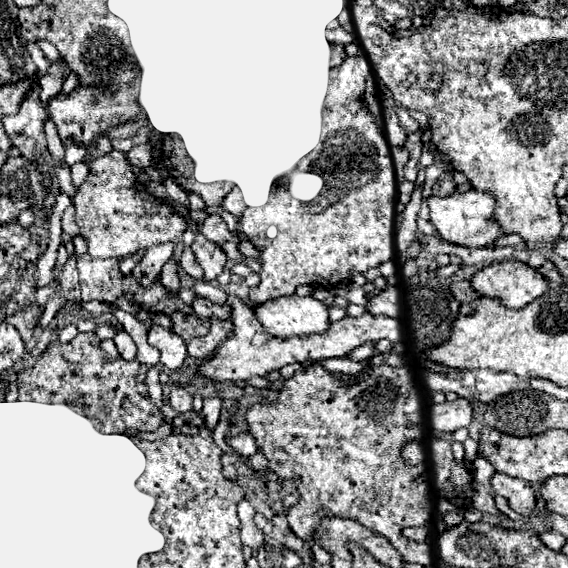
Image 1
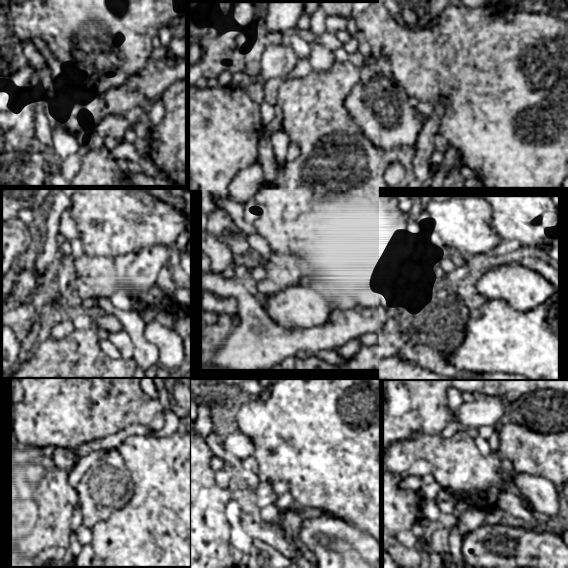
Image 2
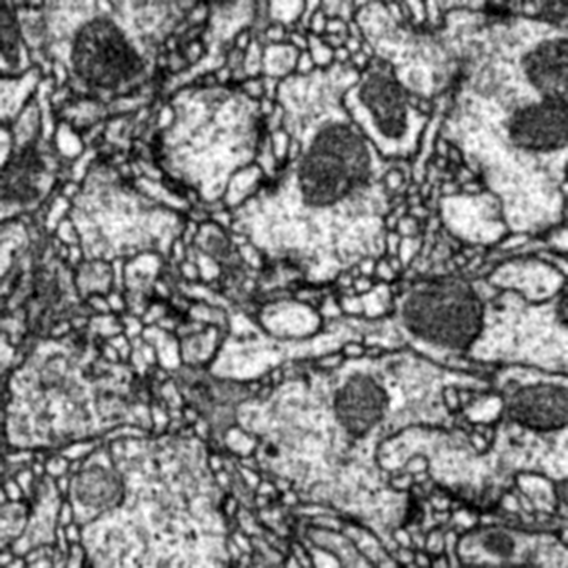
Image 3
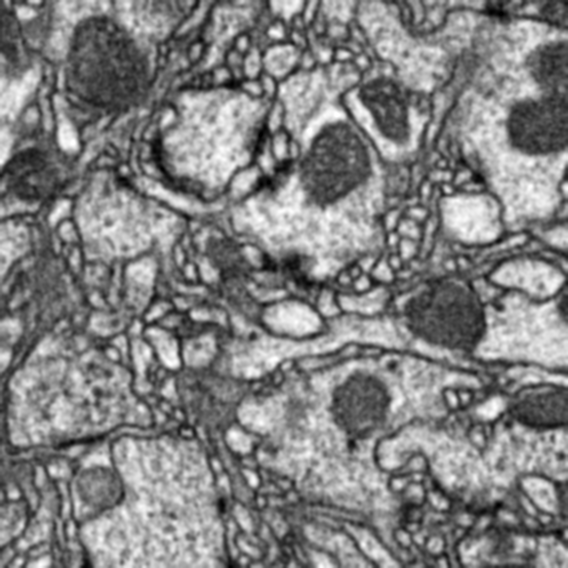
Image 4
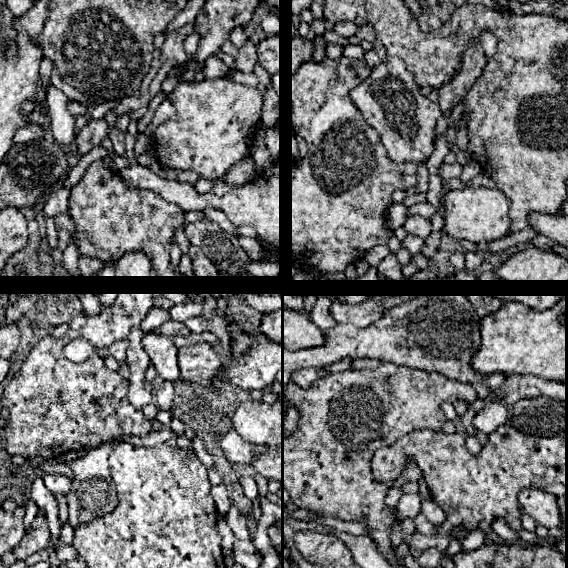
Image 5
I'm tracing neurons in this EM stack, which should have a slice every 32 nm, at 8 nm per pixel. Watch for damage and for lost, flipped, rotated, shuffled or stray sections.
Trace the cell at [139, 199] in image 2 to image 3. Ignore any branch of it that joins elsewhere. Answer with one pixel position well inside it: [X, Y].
[113, 221]

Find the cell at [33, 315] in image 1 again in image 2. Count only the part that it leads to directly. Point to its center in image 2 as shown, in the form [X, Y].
[22, 320]

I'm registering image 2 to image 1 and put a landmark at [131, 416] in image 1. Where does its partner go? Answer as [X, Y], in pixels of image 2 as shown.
[137, 415]

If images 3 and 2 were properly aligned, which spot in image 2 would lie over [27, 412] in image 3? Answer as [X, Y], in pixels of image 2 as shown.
[38, 410]

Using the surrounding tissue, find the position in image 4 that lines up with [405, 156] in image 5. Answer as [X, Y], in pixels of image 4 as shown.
[397, 161]

